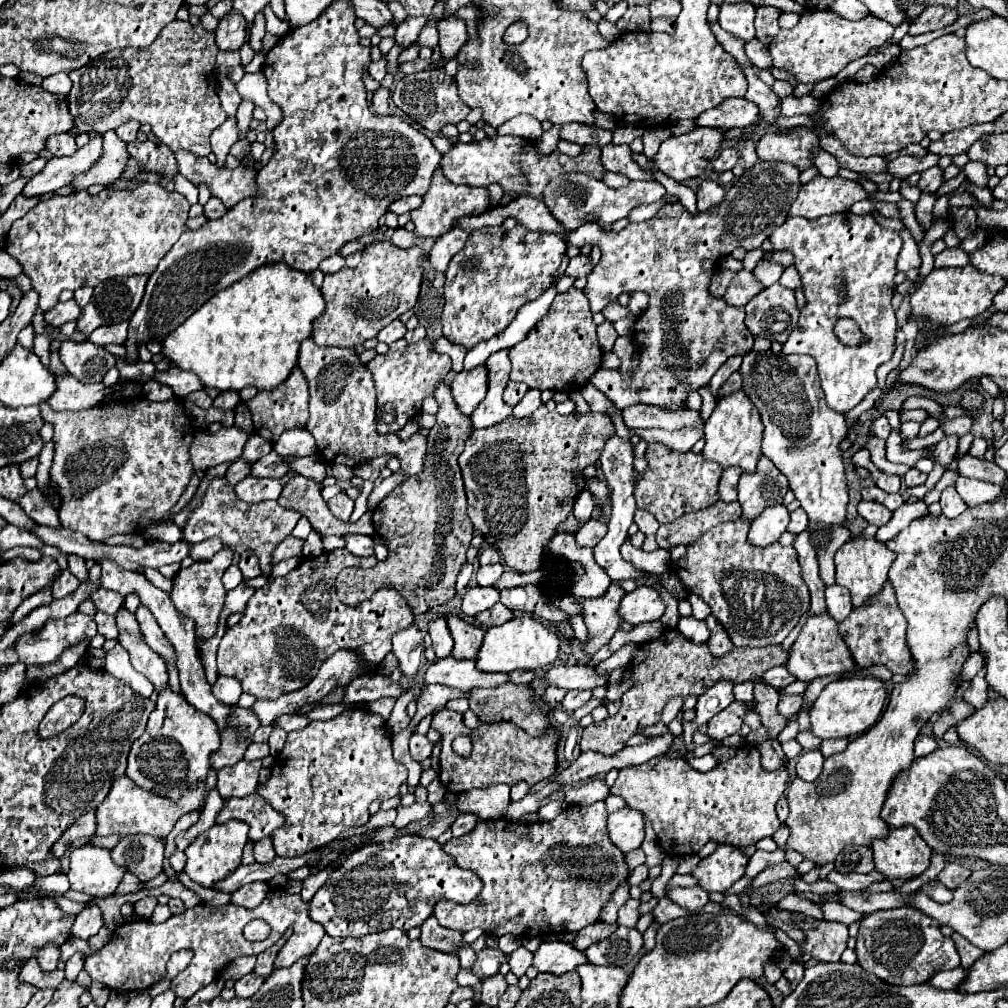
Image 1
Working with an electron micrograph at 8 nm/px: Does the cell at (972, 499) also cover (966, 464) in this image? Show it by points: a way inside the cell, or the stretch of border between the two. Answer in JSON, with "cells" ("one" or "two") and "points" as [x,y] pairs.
{"cells":"two","points":[[960,475],[966,476],[967,478],[976,478],[977,480],[992,482],[993,484],[998,484],[999,486],[1005,488]]}

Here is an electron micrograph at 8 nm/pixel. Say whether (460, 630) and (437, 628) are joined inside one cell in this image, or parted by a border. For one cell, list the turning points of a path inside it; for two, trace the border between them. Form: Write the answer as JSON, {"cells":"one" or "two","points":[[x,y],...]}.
{"cells":"two","points":[[447,620],[449,632],[451,632],[451,636],[454,640],[454,646],[451,656]]}

